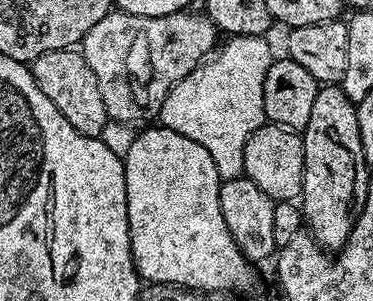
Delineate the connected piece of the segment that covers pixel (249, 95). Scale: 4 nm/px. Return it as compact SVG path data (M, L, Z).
M266 36L231 37L223 50L220 48L198 69L178 81L159 109L158 120L166 128L193 139L193 143L201 143L213 155L223 181L244 176L245 143L265 123L263 88L273 60L267 40Z

